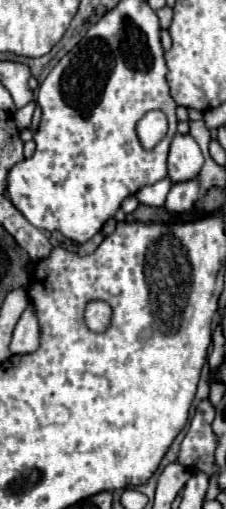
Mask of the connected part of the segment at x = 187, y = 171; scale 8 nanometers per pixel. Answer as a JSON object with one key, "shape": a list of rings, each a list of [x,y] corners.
{"shape":[[[175,134],[169,148],[169,178],[183,182],[197,178],[203,166],[203,156],[191,134]]]}

